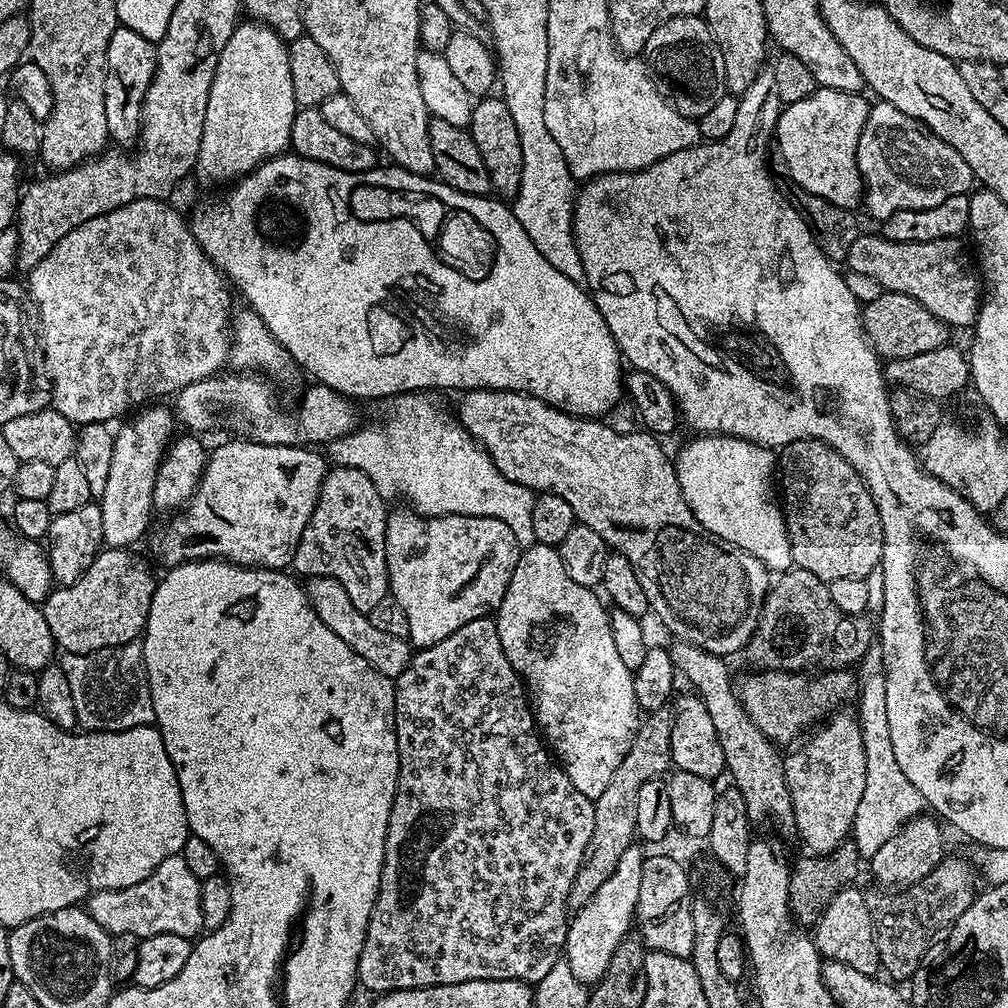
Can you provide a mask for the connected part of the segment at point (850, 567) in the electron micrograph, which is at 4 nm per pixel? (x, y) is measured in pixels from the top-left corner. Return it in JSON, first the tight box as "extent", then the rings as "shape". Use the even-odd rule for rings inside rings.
{"extent":[778,440,884,582],"shape":[[[821,440],[790,442],[778,456],[778,488],[784,491],[782,507],[788,537],[792,540],[792,561],[795,567],[831,582],[838,578],[868,578],[881,567],[884,559],[884,527],[879,506],[865,478],[837,448]]]}

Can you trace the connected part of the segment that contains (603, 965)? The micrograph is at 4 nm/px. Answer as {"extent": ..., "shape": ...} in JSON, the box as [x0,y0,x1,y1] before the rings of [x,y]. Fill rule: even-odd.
{"extent":[566,846,644,986],"shape":[[[633,846],[626,850],[626,854],[620,859],[614,874],[598,888],[594,898],[577,911],[580,913],[573,922],[571,919],[567,925],[566,967],[584,986],[595,985],[603,978],[614,958],[614,952],[629,935],[628,927],[633,927],[638,902],[638,886],[641,882],[641,870],[644,865],[644,856],[638,848]]]}

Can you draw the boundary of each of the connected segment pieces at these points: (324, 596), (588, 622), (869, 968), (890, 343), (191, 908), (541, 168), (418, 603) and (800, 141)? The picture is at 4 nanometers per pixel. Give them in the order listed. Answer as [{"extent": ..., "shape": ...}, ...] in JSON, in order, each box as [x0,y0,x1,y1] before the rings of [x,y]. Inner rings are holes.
[{"extent":[306,576,414,678],"shape":[[[329,576],[307,577],[306,591],[314,614],[318,614],[318,618],[322,618],[322,622],[326,622],[326,626],[330,626],[330,630],[334,630],[334,634],[338,634],[338,638],[342,638],[342,642],[350,646],[350,650],[362,654],[362,658],[366,658],[370,666],[377,668],[382,675],[393,678],[400,676],[402,670],[406,670],[408,661],[414,655],[409,641],[382,634],[382,630],[378,630],[374,622],[370,622],[367,612],[360,612],[358,606],[350,602],[350,594],[346,594],[346,590],[337,580]]]},{"extent":[494,543,642,802],"shape":[[[535,543],[532,547],[521,551],[518,566],[514,566],[514,574],[510,578],[510,586],[506,586],[506,598],[502,598],[499,608],[494,613],[494,619],[498,626],[498,638],[502,638],[502,650],[506,650],[506,658],[510,658],[510,666],[514,666],[514,670],[520,673],[527,691],[530,693],[530,700],[534,705],[534,719],[543,739],[550,745],[555,759],[568,775],[573,789],[586,794],[586,798],[593,802],[600,796],[602,790],[606,790],[606,786],[610,786],[610,778],[614,778],[614,772],[618,770],[618,766],[622,766],[642,723],[642,709],[636,700],[636,691],[632,681],[634,673],[626,670],[626,665],[622,663],[618,649],[614,646],[614,634],[608,621],[609,609],[607,607],[604,609],[605,601],[603,599],[600,601],[595,596],[596,594],[593,589],[574,582],[574,578],[567,573],[559,551],[553,545]]]},{"extent":[814,886,881,977],"shape":[[[847,886],[835,892],[831,901],[822,908],[820,921],[816,924],[814,939],[816,950],[825,961],[844,963],[858,973],[875,977],[875,972],[881,971],[880,955],[876,945],[876,929],[874,927],[874,912],[868,909],[868,900],[856,889]]]},{"extent":[862,291,946,362],"shape":[[[883,291],[881,296],[862,308],[862,327],[869,345],[877,357],[888,362],[899,362],[906,358],[914,358],[918,354],[926,354],[935,348],[945,347],[944,332],[946,326],[922,302],[913,296]]]},{"extent":[86,856,203,938],"shape":[[[171,856],[158,865],[155,870],[142,882],[125,888],[107,888],[101,892],[93,892],[86,901],[86,910],[98,926],[102,926],[112,936],[118,934],[134,934],[138,937],[153,936],[154,934],[178,934],[196,938],[201,935],[203,924],[202,906],[200,902],[201,881],[190,874],[182,857]]]},{"extent":[490,24,584,282],"shape":[[[491,24],[490,34],[496,39],[494,52],[502,65],[502,92],[503,99],[508,102],[510,116],[514,118],[514,126],[518,126],[518,142],[522,142],[522,182],[520,190],[514,198],[511,210],[522,222],[522,230],[534,242],[538,254],[558,270],[558,274],[566,274],[566,278],[580,282],[584,280],[584,267],[582,258],[576,249],[576,234],[572,231],[572,210],[574,207],[574,177],[568,168],[564,157],[564,151],[554,142],[554,134],[546,130],[546,62],[548,61],[548,50],[528,50],[528,46],[522,46],[518,38],[514,36],[518,30],[510,30],[508,24]]]},{"extent":[386,511,478,649],"shape":[[[393,511],[391,515],[389,515],[388,533],[386,534],[386,562],[388,563],[388,587],[390,589],[390,595],[396,599],[398,606],[402,606],[402,611],[406,613],[406,622],[410,622],[408,640],[411,641],[417,649],[421,649],[429,648],[438,642],[442,642],[442,638],[450,638],[450,634],[454,634],[454,630],[466,626],[466,622],[474,622],[472,604],[478,604],[478,602],[472,598],[472,524],[460,524],[455,518],[417,519],[418,520],[412,520],[412,516],[408,512]]]},{"extent":[775,87,868,209],"shape":[[[817,87],[810,98],[787,105],[776,122],[775,143],[780,143],[780,156],[788,167],[787,175],[798,186],[834,202],[834,206],[859,209],[866,196],[866,183],[860,173],[856,151],[868,113],[867,95]]]}]

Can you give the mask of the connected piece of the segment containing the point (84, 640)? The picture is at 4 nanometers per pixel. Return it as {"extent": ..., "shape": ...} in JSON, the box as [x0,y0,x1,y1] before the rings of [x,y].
{"extent":[43,548,156,654],"shape":[[[120,548],[99,551],[76,583],[53,589],[43,601],[47,625],[64,652],[86,654],[98,649],[117,648],[143,633],[148,623],[156,578],[129,554],[127,549]]]}

